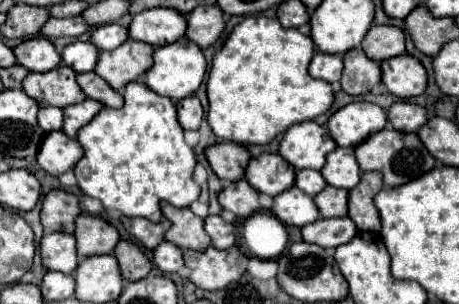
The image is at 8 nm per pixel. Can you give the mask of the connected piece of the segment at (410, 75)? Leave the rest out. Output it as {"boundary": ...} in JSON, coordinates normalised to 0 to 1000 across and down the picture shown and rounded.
{"boundary":[[[891,178],[834,197],[830,224],[834,224],[834,276],[852,309],[869,322],[913,316],[930,289],[930,263],[935,263],[930,230],[908,191]]]}

